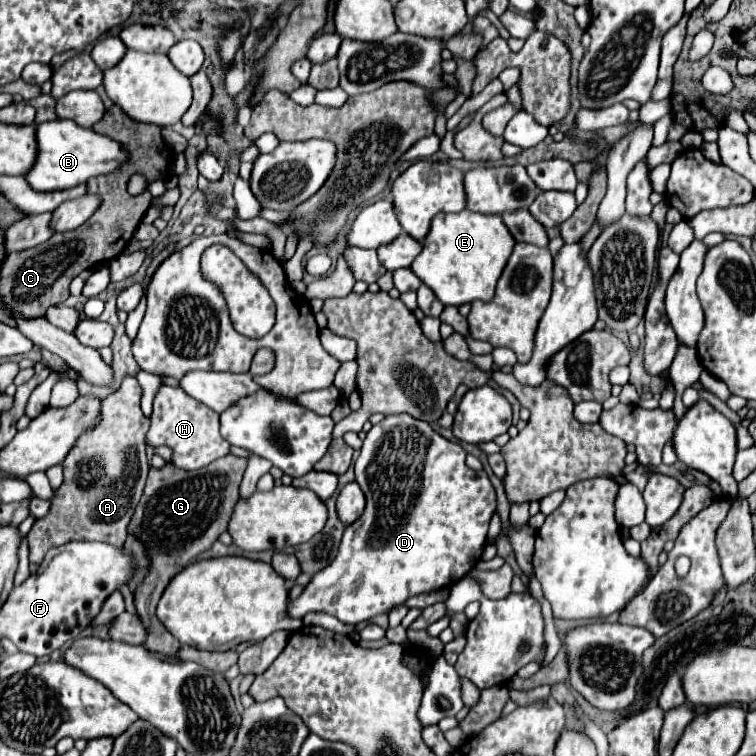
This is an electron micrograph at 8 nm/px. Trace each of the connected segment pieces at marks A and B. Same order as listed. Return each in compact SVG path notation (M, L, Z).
M127 376L117 392L103 398L97 426L87 430L87 434L81 434L77 446L73 446L73 450L65 456L65 480L51 500L51 510L45 518L35 520L27 534L31 572L37 572L49 548L63 546L73 540L99 540L117 548L123 546L127 538L127 524L143 494L149 472L149 460L145 454L149 418L139 408L139 398L141 386L133 376Z
M51 120L37 126L37 160L35 166L27 172L27 182L39 192L65 190L79 184L85 184L89 178L101 174L111 174L125 162L125 150L117 146L111 138L93 132L91 128L81 128L71 120Z

